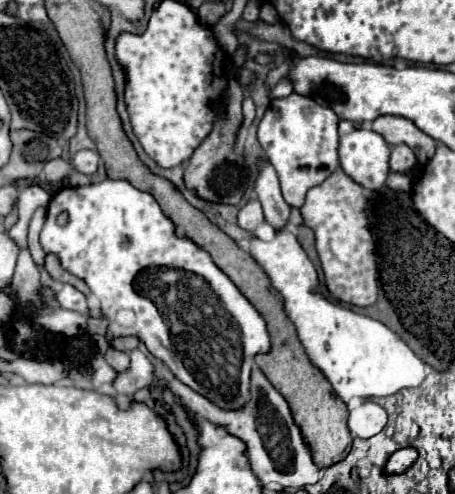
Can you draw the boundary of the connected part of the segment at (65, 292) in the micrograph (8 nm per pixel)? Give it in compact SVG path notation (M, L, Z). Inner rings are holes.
M62 284L60 290L56 292L56 298L58 298L60 308L80 312L82 316L88 316L88 312L90 312L86 296L80 290L76 290L72 284Z

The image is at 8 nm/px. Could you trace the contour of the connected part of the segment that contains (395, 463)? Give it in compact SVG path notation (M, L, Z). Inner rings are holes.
M402 448L402 450L394 452L388 458L388 462L386 462L386 472L388 474L400 474L400 472L404 472L408 466L414 464L416 456L418 456L418 452L414 448Z

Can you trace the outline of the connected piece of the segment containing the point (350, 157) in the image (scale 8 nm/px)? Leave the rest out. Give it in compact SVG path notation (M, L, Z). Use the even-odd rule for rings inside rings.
M340 122L340 148L338 148L338 156L340 156L340 166L346 172L346 176L350 176L356 184L368 188L368 190L378 190L384 186L390 166L388 166L388 158L390 158L390 146L386 144L386 140L376 134L370 128L356 128L352 122Z

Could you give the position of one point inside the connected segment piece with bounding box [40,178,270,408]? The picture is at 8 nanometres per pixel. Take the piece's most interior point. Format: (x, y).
(189, 314)

